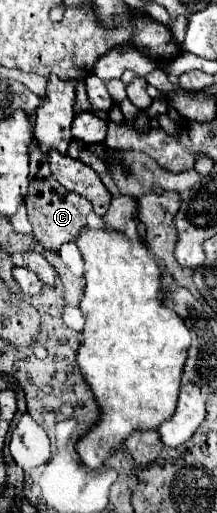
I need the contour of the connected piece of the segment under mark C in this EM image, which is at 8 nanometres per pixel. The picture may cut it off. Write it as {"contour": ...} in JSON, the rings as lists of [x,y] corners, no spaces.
{"contour":[[[32,143],[30,147],[30,189],[24,197],[24,203],[28,207],[28,221],[32,223],[34,237],[40,241],[40,245],[48,251],[58,251],[62,243],[74,241],[80,231],[86,227],[86,217],[92,211],[92,205],[76,195],[60,187],[60,183],[52,177],[48,167],[48,155],[38,149],[38,145]]]}

